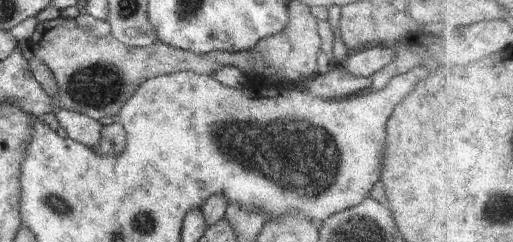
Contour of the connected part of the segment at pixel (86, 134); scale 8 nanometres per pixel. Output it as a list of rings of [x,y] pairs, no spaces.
[[[56,110],[53,113],[60,123],[63,135],[83,146],[88,146],[88,149],[98,149],[100,130],[102,130],[100,122],[88,116],[66,110]]]

